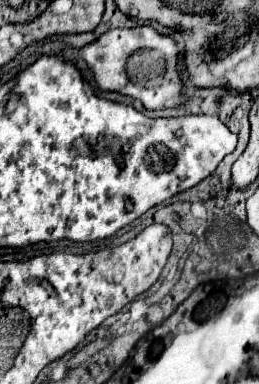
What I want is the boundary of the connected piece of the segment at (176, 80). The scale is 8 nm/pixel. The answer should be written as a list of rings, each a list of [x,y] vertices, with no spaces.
[[[152,26],[114,28],[84,46],[80,54],[94,72],[94,78],[102,90],[112,90],[142,100],[146,110],[174,108],[186,100],[184,80],[178,72],[180,50],[170,36],[156,32]]]

